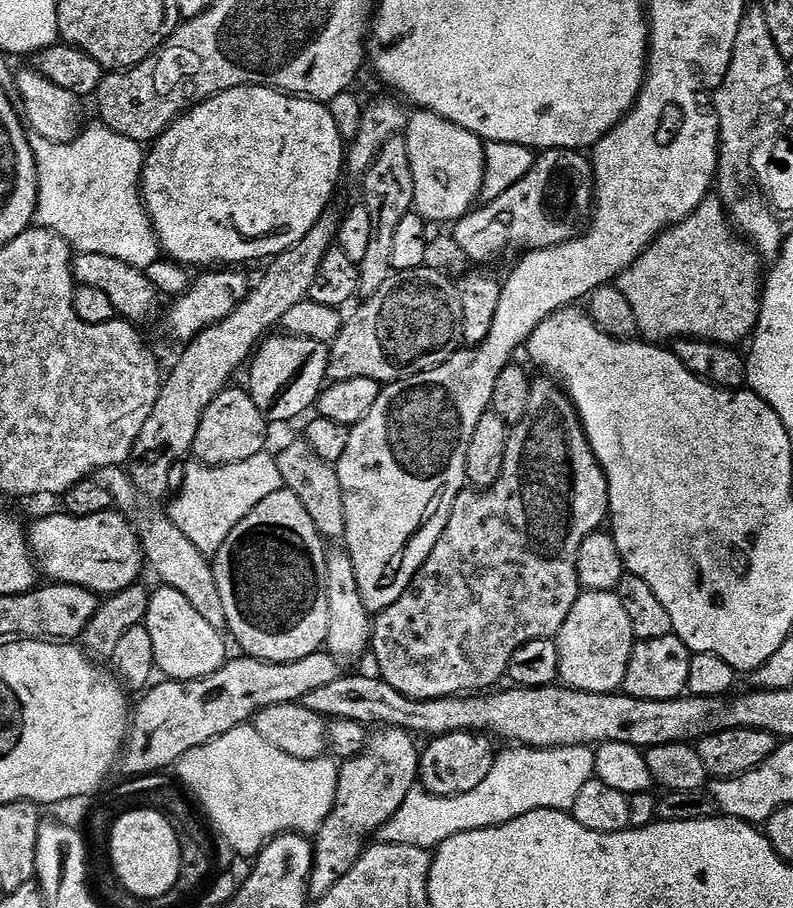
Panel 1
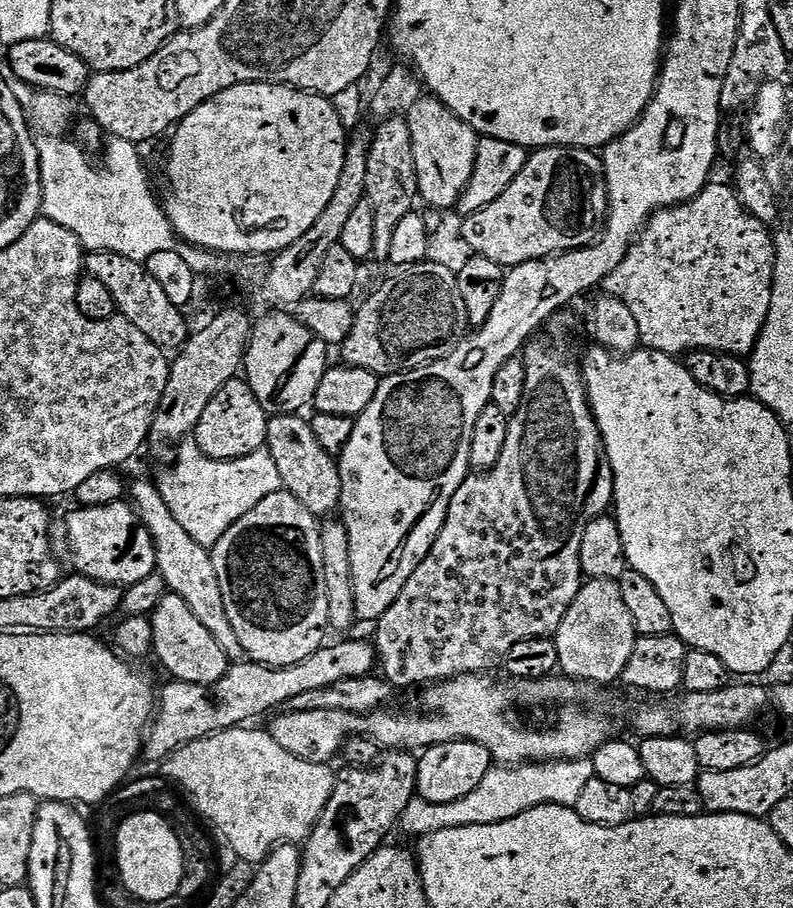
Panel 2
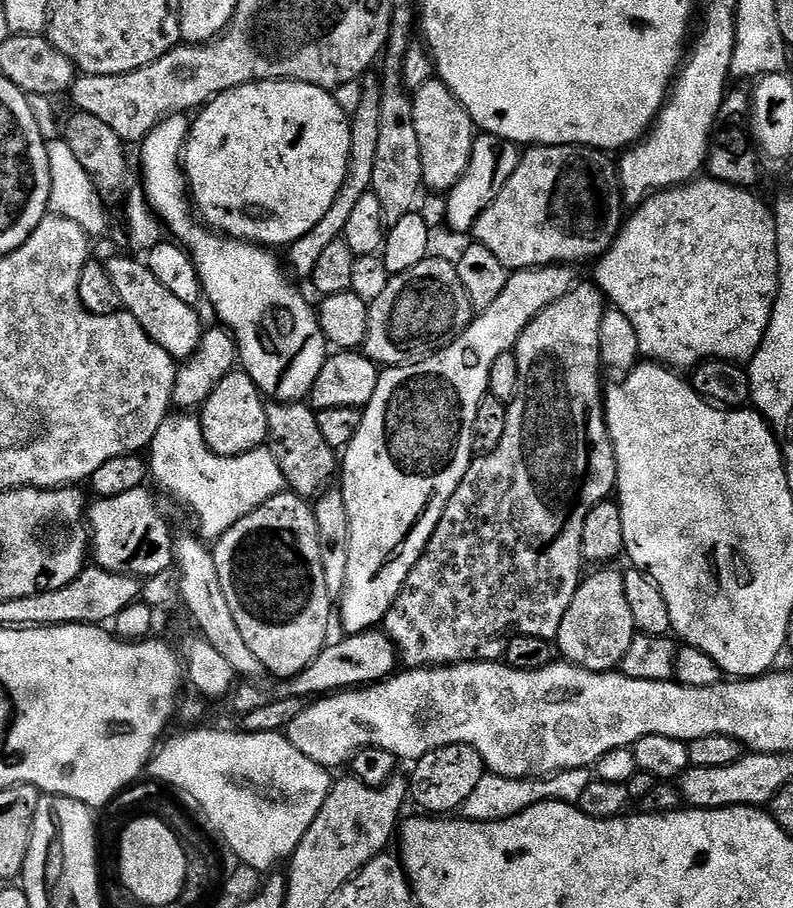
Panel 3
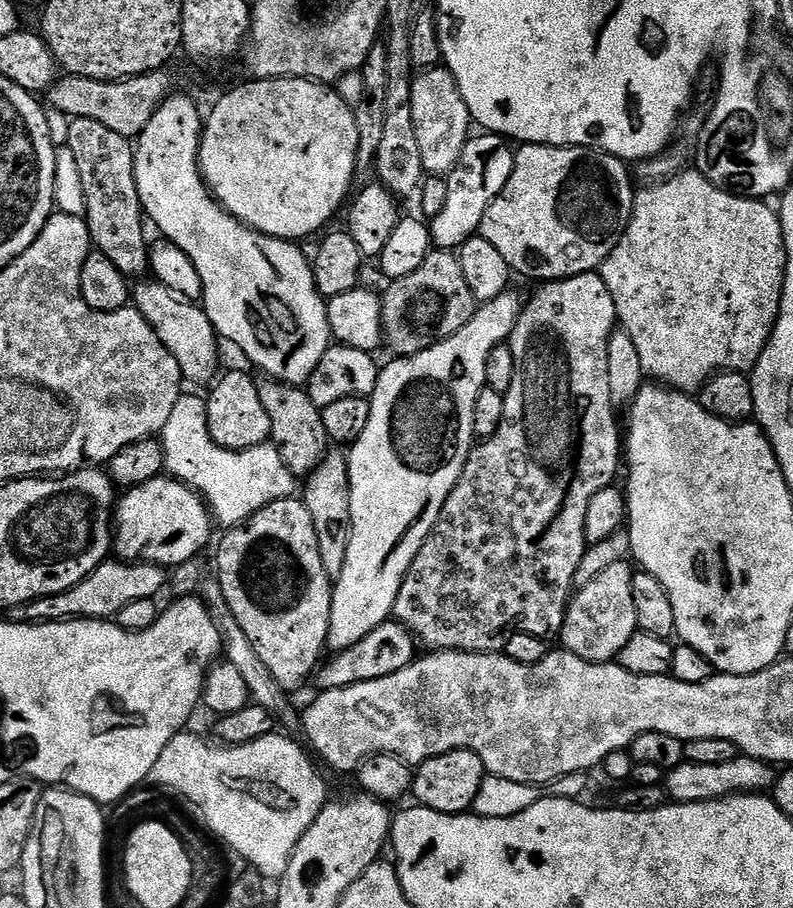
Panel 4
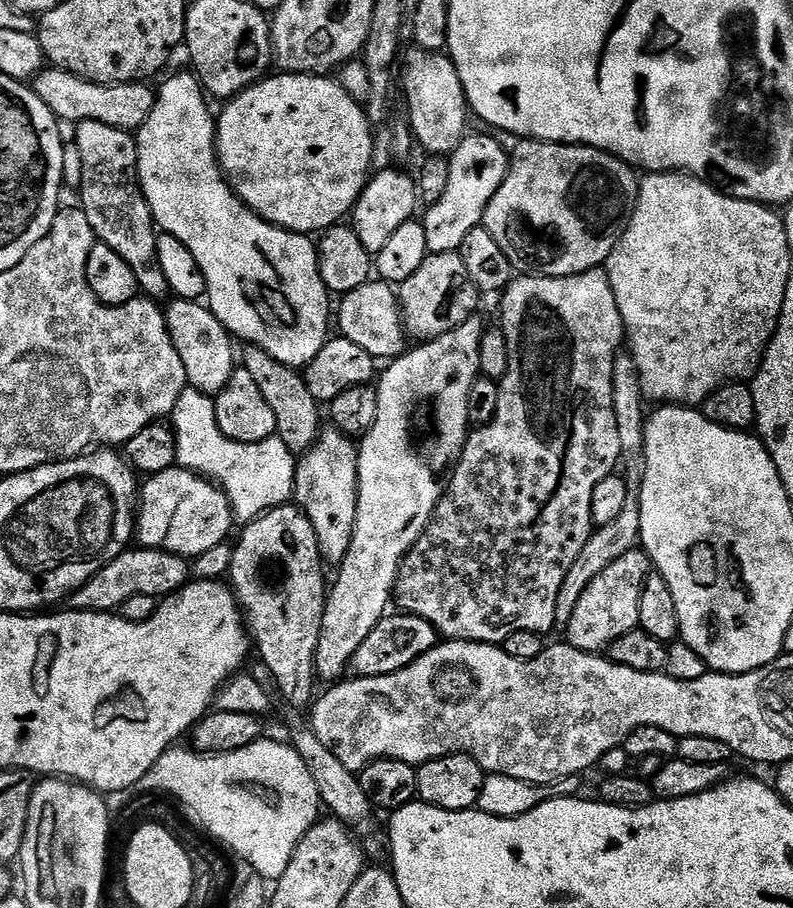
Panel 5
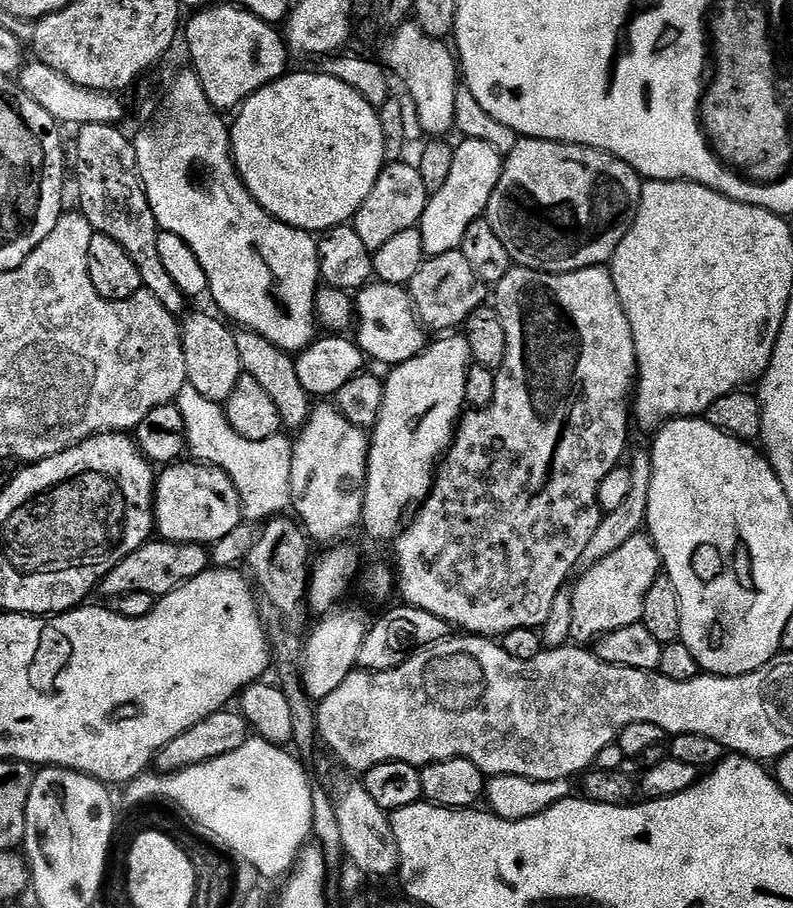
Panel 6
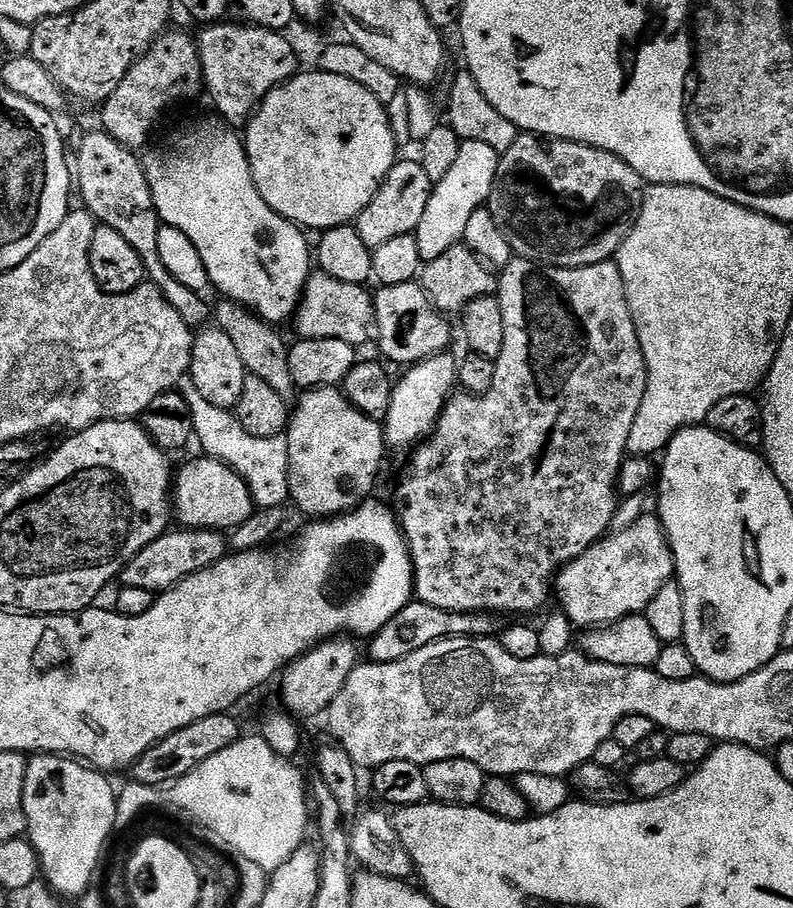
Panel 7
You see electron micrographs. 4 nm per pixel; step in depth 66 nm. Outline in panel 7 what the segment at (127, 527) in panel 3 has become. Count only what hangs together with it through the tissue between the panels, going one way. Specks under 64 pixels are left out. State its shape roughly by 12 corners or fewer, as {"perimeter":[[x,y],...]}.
{"perimeter":[[205,456],[177,469],[181,527],[223,532],[256,511],[245,480]]}

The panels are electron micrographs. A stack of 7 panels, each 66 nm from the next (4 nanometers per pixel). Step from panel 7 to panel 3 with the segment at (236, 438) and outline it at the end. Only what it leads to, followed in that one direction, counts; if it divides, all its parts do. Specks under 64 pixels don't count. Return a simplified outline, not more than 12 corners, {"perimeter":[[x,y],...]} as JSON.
{"perimeter":[[169,414],[150,476],[215,542],[285,491],[267,448],[219,456]]}

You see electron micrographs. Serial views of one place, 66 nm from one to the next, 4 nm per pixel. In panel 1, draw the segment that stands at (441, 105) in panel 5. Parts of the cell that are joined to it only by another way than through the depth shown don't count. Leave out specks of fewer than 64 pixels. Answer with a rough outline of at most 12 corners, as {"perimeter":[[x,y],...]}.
{"perimeter":[[416,110],[402,133],[412,207],[451,226],[477,207],[485,141]]}

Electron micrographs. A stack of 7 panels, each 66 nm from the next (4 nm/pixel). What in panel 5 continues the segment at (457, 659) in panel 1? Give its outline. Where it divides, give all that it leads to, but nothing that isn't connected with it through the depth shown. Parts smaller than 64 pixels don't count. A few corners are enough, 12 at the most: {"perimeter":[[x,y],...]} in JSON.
{"perimeter":[[603,267],[504,289],[510,370],[400,563],[445,641],[557,627],[621,463]]}

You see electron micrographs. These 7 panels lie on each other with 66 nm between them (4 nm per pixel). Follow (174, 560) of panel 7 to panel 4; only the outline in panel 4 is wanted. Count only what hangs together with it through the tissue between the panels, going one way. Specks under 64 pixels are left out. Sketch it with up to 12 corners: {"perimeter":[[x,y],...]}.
{"perimeter":[[109,558],[70,590],[11,609],[13,624],[112,620],[156,600],[169,573]]}

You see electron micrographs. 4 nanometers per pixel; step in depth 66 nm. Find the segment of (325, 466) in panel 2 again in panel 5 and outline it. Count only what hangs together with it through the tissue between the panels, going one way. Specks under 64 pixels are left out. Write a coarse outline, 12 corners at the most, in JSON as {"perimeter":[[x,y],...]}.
{"perimeter":[[261,348],[243,349],[293,454],[322,431],[322,404],[297,369]]}

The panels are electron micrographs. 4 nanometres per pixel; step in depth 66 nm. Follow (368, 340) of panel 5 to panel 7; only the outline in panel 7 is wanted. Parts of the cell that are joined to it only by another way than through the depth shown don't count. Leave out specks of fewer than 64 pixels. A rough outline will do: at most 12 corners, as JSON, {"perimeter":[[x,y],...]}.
{"perimeter":[[419,283],[377,287],[374,344],[411,366],[449,351]]}

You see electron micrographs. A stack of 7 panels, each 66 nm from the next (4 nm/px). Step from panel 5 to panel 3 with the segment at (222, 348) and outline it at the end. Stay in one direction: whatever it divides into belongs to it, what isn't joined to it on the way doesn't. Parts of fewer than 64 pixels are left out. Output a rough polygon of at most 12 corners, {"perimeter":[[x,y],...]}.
{"perimeter":[[143,259],[106,267],[121,309],[173,360],[190,360],[206,331]]}

